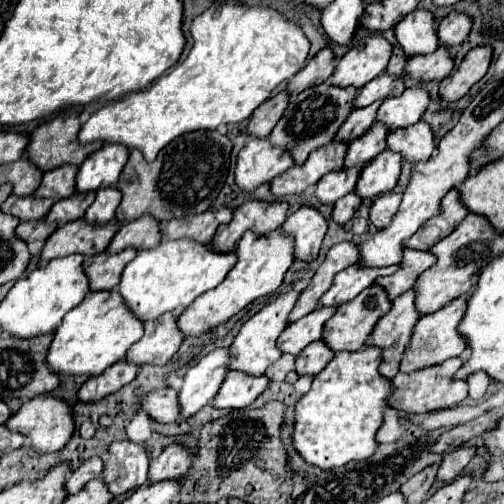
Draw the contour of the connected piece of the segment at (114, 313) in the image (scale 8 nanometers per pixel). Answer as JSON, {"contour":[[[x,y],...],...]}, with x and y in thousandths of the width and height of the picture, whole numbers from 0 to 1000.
{"contour":[[[234,575],[175,579],[163,603],[139,615],[107,659],[91,726],[115,746],[198,746],[214,726],[242,714],[254,690],[282,671],[282,639],[274,639],[250,611]]]}

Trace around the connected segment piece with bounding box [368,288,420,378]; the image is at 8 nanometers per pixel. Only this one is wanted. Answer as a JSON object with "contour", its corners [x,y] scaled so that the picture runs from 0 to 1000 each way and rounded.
{"contour":[[[821,571],[813,579],[802,579],[798,587],[778,595],[778,615],[758,627],[758,635],[746,643],[730,683],[754,687],[762,698],[762,718],[754,726],[754,738],[766,750],[778,750],[790,742],[794,714],[813,683],[813,667],[821,659],[821,643],[829,635],[829,615],[821,611]]]}

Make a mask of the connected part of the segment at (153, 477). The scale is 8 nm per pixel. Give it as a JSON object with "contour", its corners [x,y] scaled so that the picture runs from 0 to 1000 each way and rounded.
{"contour":[[[337,881],[321,893],[317,905],[302,909],[298,921],[298,952],[294,960],[329,952],[329,948],[357,948],[377,933],[377,913],[385,913],[385,897],[365,881]]]}

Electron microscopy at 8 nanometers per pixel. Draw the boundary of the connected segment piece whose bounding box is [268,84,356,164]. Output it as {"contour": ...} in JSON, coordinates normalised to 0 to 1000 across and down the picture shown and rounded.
{"contour":[[[635,167],[635,171],[595,183],[591,190],[579,190],[563,230],[552,238],[552,246],[544,250],[532,278],[544,290],[567,294],[567,302],[575,302],[575,310],[583,313],[587,325],[603,325],[611,317],[615,302],[643,294],[647,286],[659,282],[671,254],[679,250],[687,230],[698,222],[702,190],[706,190],[702,175],[694,175],[694,171],[671,175],[659,167]]]}

